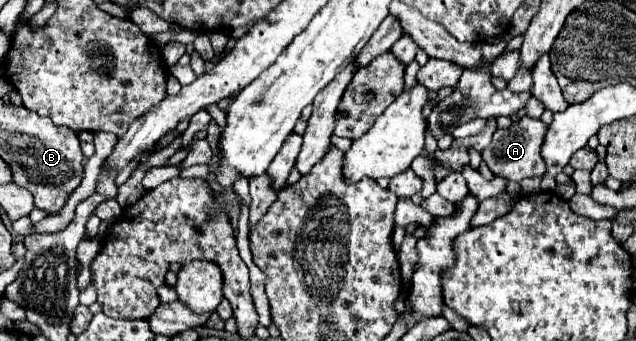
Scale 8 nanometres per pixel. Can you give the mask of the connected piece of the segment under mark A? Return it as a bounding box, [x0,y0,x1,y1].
[482,116,548,182]

